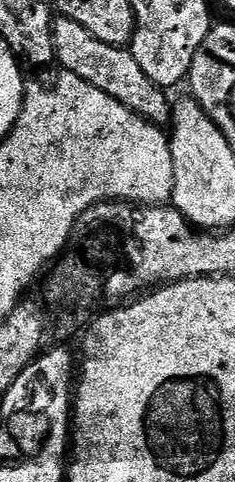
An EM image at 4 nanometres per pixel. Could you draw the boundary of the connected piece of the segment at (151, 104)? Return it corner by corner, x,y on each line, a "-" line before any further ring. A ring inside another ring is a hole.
58,16
54,21
52,30
52,42
54,43
54,58
57,67
62,67
63,73
71,72
76,78
84,78
88,86
96,86
96,90
104,90
108,98
116,98
124,106
128,106
130,112
134,112
140,118
144,118
149,124
166,126
172,120
172,100
167,93
140,70
140,62
130,52
129,47
117,48
108,46
108,42
100,42
100,38
92,38
80,22
72,22
72,18

